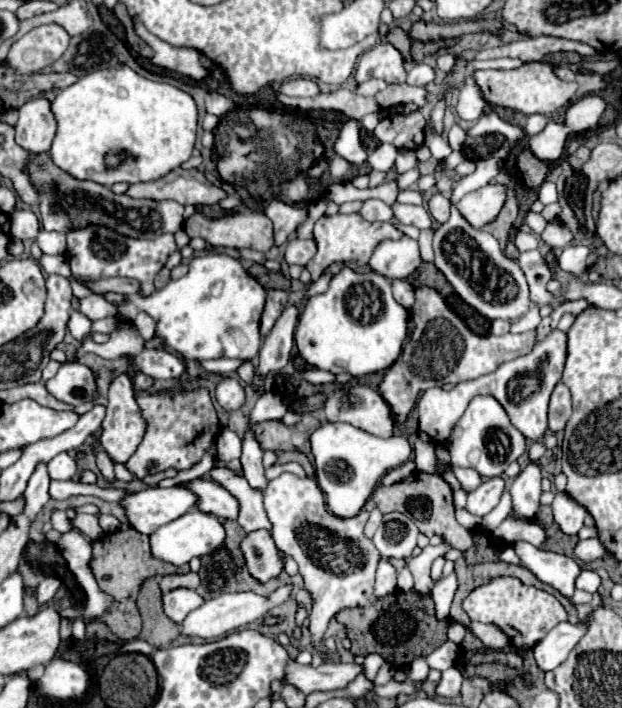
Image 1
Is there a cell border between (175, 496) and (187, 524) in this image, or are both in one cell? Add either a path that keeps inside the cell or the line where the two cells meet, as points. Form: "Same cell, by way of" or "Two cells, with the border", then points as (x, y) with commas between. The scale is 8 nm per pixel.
Two cells, with the border (149, 536), (162, 527), (162, 525), (178, 519), (178, 517), (185, 515), (188, 511), (195, 510)

